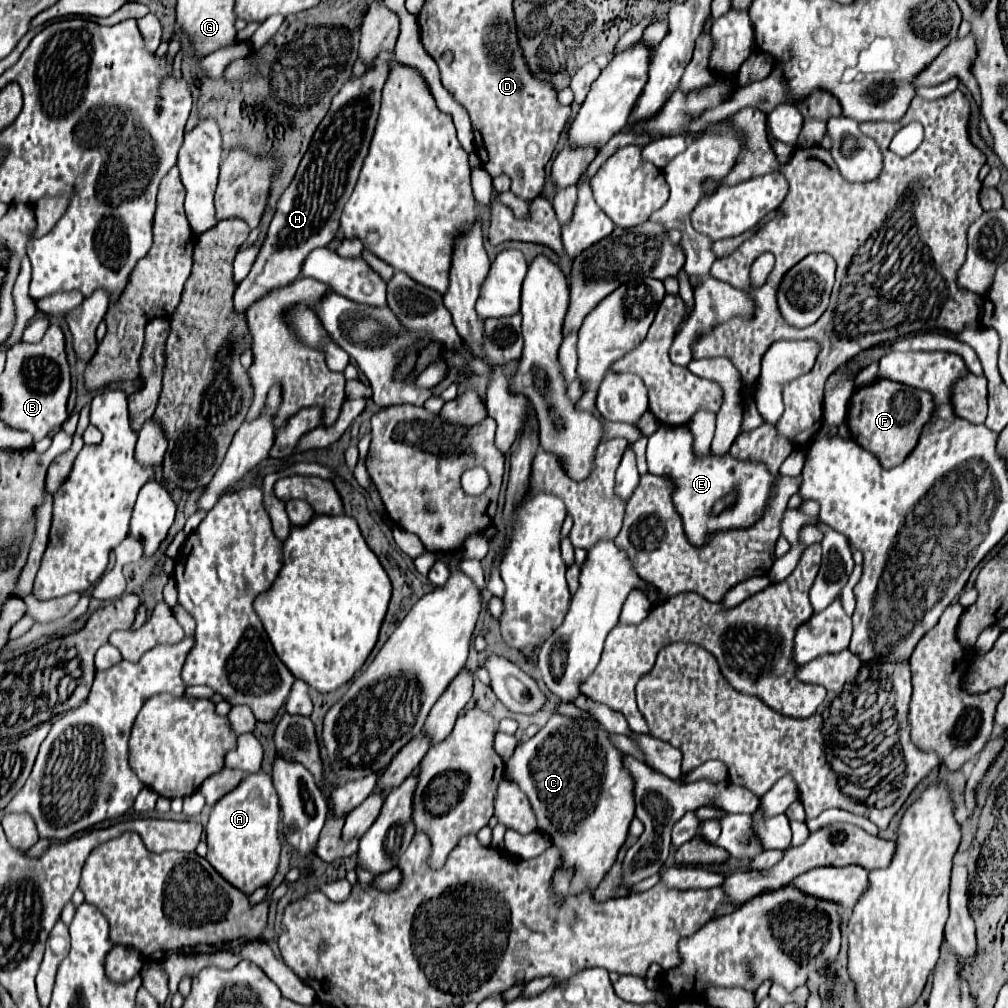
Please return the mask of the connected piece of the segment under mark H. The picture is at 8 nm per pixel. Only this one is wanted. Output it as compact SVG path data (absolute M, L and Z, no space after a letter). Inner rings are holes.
M380 54L374 68L356 80L348 80L332 98L330 110L316 128L308 152L304 154L292 182L278 200L276 214L270 222L264 244L252 264L250 274L234 292L234 312L244 314L254 302L280 290L300 276L300 266L314 248L328 246L340 228L340 214L348 202L358 172L368 154L374 132L380 92L386 82L386 72L392 54Z

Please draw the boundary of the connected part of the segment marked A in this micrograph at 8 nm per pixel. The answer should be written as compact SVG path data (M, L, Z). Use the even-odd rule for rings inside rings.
M266 772L248 774L232 792L222 796L210 812L206 824L206 844L208 862L226 878L230 884L240 886L242 892L252 894L258 886L268 884L278 866L280 858L280 806L274 794L272 778Z

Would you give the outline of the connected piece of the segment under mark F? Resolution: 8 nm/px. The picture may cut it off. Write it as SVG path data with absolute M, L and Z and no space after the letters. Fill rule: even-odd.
M880 378L854 390L846 412L846 424L852 440L874 454L884 468L894 468L902 464L904 458L914 450L922 426L930 420L932 410L932 396L928 392L904 386L888 378Z

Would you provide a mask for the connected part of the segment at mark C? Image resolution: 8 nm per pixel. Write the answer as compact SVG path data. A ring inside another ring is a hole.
M554 714L536 736L516 746L514 754L506 760L506 774L516 780L530 800L538 828L548 832L552 844L562 850L562 864L554 872L550 892L554 892L560 900L566 900L568 896L596 890L614 866L616 854L626 840L628 824L634 818L634 782L630 782L630 774L622 770L622 752L612 746L606 730L602 730L598 722L578 722L574 718Z

